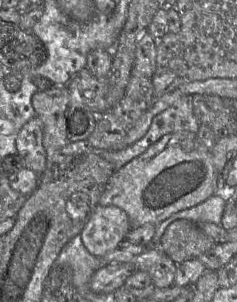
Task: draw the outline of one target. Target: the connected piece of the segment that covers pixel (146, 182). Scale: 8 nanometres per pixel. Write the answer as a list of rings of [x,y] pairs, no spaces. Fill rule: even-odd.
[[[177,132],[164,135],[140,156],[115,171],[98,205],[116,206],[123,210],[128,216],[130,229],[134,229],[148,223],[157,226],[173,214],[196,207],[217,193],[219,193],[219,176],[214,167],[212,152],[197,149],[196,134]]]

